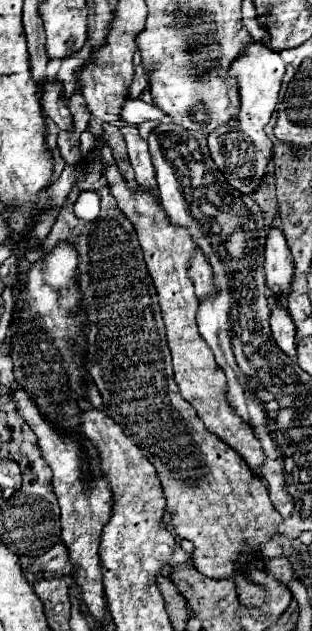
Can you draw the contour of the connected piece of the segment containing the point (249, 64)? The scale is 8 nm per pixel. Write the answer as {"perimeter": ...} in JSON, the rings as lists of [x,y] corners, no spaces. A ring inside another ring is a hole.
{"perimeter":[[[253,41],[247,47],[247,51],[233,61],[229,75],[237,77],[237,81],[239,81],[241,111],[237,115],[237,123],[239,123],[239,131],[243,135],[211,137],[213,143],[209,143],[209,153],[211,153],[211,159],[215,161],[215,165],[219,167],[219,171],[225,175],[227,183],[231,187],[235,187],[237,191],[251,195],[259,189],[259,185],[267,173],[267,163],[273,155],[273,143],[265,133],[265,125],[269,123],[269,119],[275,111],[275,105],[277,105],[281,81],[285,75],[285,61],[281,59],[281,55],[277,51],[269,49],[263,43]]]}

